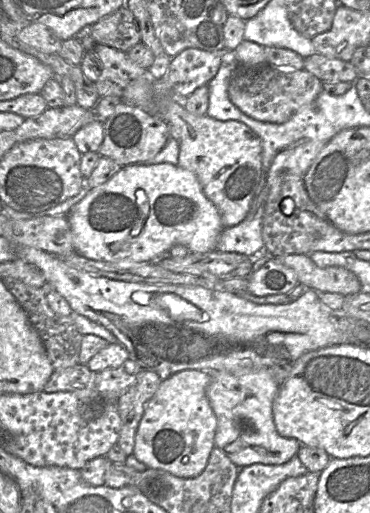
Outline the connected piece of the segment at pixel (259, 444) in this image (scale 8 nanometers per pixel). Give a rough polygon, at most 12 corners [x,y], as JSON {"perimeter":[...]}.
{"perimeter":[[269,368],[211,372],[214,446],[237,468],[284,464]]}

